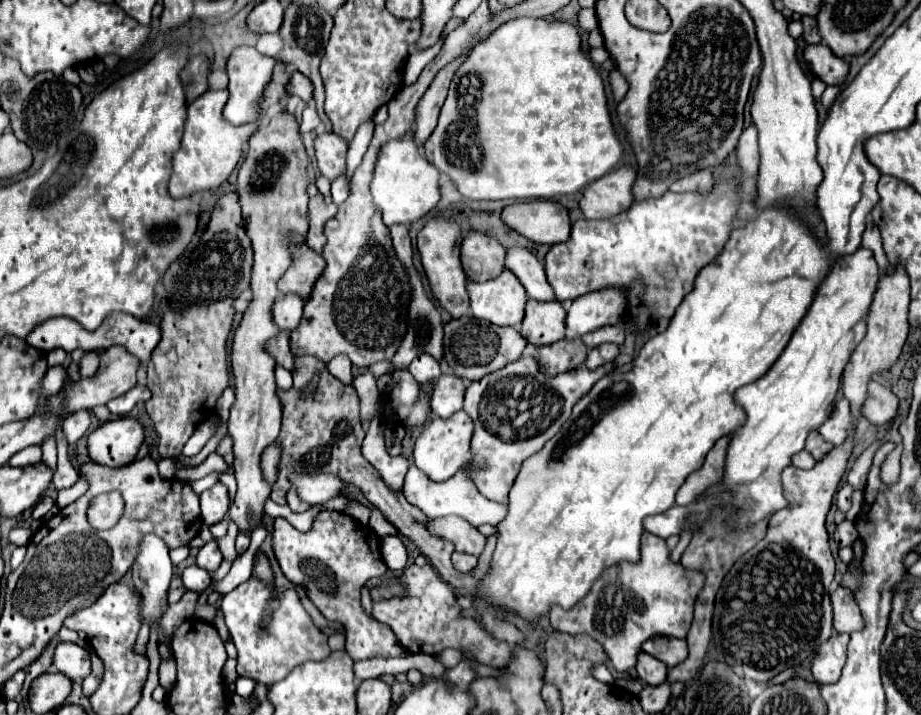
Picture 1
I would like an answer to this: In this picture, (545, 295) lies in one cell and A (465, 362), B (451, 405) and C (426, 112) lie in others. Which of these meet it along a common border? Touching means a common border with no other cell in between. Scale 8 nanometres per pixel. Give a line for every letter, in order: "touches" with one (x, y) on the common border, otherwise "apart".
A: apart
B: apart
C: apart

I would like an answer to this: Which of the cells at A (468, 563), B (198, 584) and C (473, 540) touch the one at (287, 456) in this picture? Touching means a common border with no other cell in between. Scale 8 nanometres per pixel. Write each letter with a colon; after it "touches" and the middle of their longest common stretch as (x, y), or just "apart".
A: touches (454, 564)
B: apart
C: touches (439, 536)

